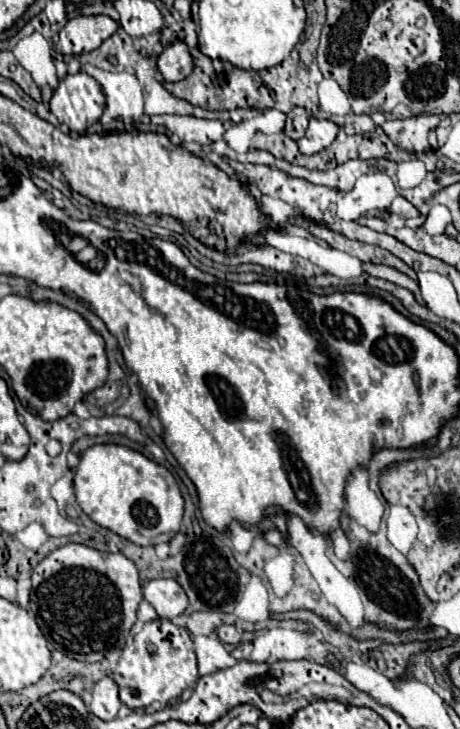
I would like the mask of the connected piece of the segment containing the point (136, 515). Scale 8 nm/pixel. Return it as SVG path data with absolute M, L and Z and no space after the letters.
M98 444L88 448L80 456L80 464L74 470L74 490L76 490L78 506L90 516L92 522L118 534L124 540L130 540L132 544L156 546L160 542L170 542L180 530L180 522L184 514L184 498L180 494L174 476L164 466L158 466L156 462L148 460L140 452L130 450L126 446Z

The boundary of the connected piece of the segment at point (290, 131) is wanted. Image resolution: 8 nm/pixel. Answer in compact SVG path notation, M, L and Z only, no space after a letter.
M292 108L286 114L286 126L284 126L284 134L290 136L292 140L300 140L306 132L308 126L308 114L304 108Z

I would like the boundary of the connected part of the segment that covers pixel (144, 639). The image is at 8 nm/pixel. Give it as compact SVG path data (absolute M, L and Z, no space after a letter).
M162 618L146 622L134 640L124 646L112 678L120 688L122 704L132 710L144 710L150 704L168 704L180 698L182 692L194 688L200 678L188 630Z

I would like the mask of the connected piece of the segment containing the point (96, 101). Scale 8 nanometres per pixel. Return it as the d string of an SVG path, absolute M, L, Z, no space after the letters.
M86 72L68 74L50 98L50 112L70 130L84 132L100 120L104 112L104 94L100 84Z

